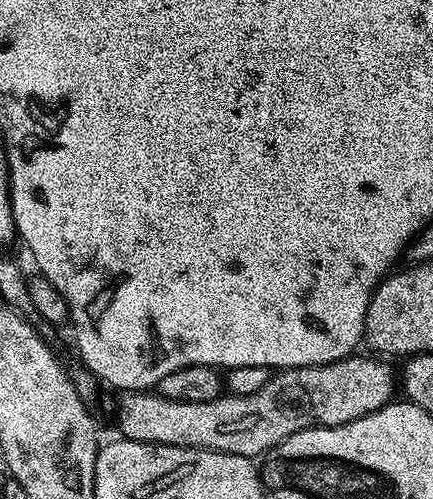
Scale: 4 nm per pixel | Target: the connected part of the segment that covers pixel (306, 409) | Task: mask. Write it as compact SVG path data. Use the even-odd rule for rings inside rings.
M352 354L346 356L343 360L334 360L328 364L318 364L317 366L305 366L304 368L284 368L276 371L265 382L265 386L261 386L261 390L257 390L257 394L245 394L244 396L232 396L230 394L220 394L217 399L209 402L177 402L170 400L164 396L156 394L151 390L141 392L129 392L120 395L119 400L119 428L122 439L135 440L138 444L164 444L165 446L177 446L178 448L208 448L211 452L228 452L229 454L237 454L238 456L250 456L252 458L262 457L264 454L277 447L281 442L285 442L285 438L289 438L295 432L301 430L309 430L310 428L332 428L333 426L341 426L353 422L357 418L361 418L365 414L373 414L379 412L389 403L392 403L394 392L397 392L397 376L391 373L391 368L382 359L376 358L374 355L359 356L360 354Z

